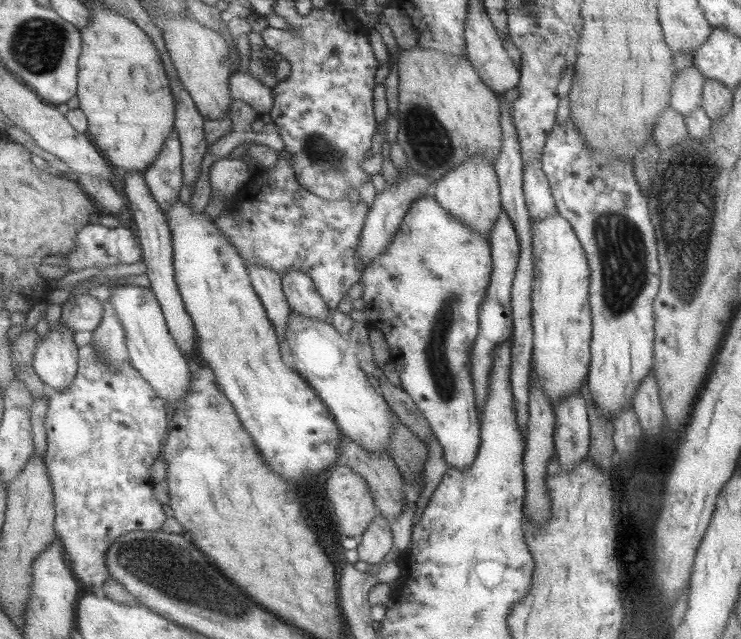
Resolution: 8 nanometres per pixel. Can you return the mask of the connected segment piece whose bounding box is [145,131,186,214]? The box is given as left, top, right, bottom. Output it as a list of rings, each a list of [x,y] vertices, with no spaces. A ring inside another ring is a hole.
[[[175,131],[161,157],[145,172],[152,194],[167,214],[180,200],[180,192],[186,187],[184,161],[183,142],[179,132]]]

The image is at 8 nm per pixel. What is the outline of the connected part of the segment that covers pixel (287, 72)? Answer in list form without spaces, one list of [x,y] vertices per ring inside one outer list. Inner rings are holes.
[[[253,48],[250,57],[251,71],[256,78],[262,79],[275,89],[292,76],[293,66],[287,58],[273,48]]]

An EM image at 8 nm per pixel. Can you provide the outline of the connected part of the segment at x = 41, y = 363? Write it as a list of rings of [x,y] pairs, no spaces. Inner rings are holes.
[[[64,320],[52,327],[50,334],[38,345],[35,368],[53,390],[64,392],[77,380],[81,366],[81,348]]]

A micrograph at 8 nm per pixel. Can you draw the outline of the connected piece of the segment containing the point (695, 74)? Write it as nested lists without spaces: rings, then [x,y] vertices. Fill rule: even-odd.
[[[692,65],[689,69],[677,71],[674,79],[670,105],[682,116],[690,116],[697,108],[701,108],[703,84],[706,78]]]

